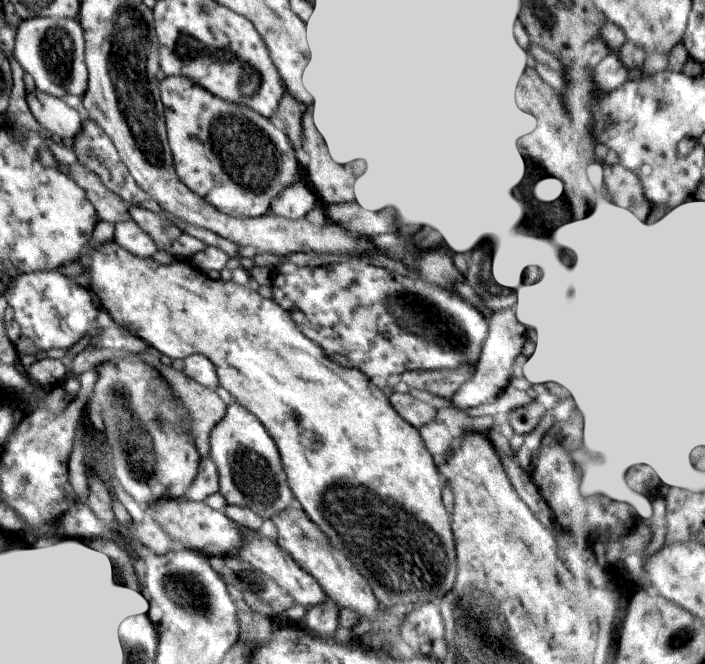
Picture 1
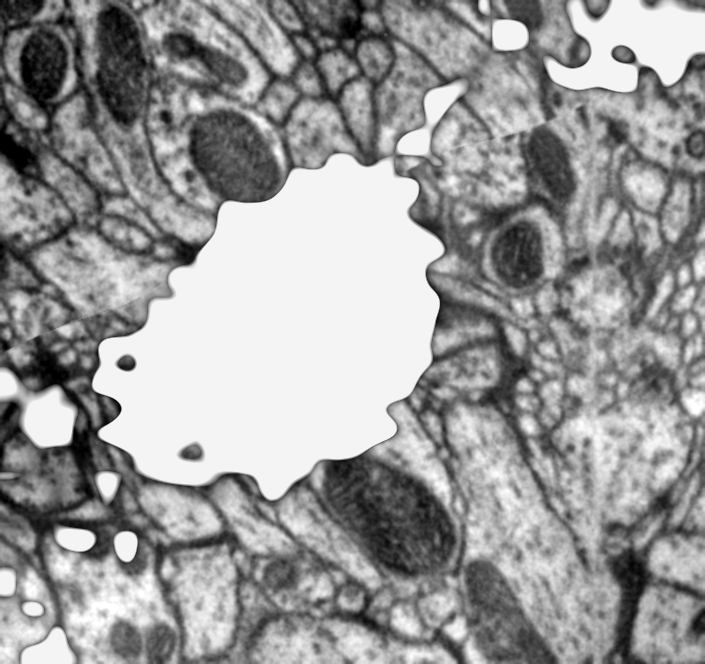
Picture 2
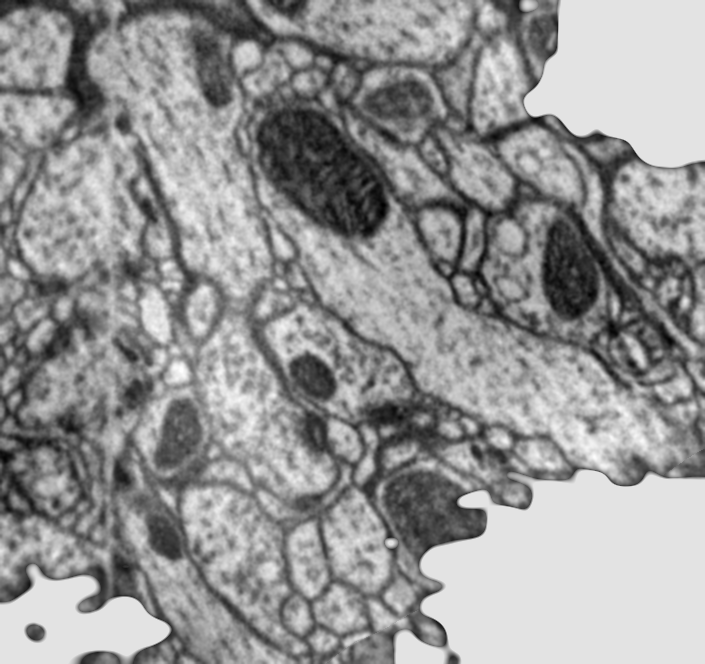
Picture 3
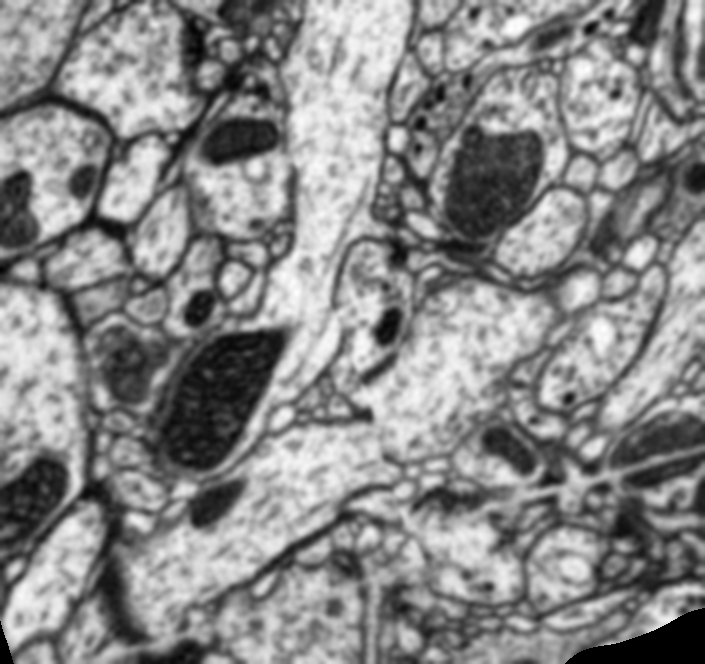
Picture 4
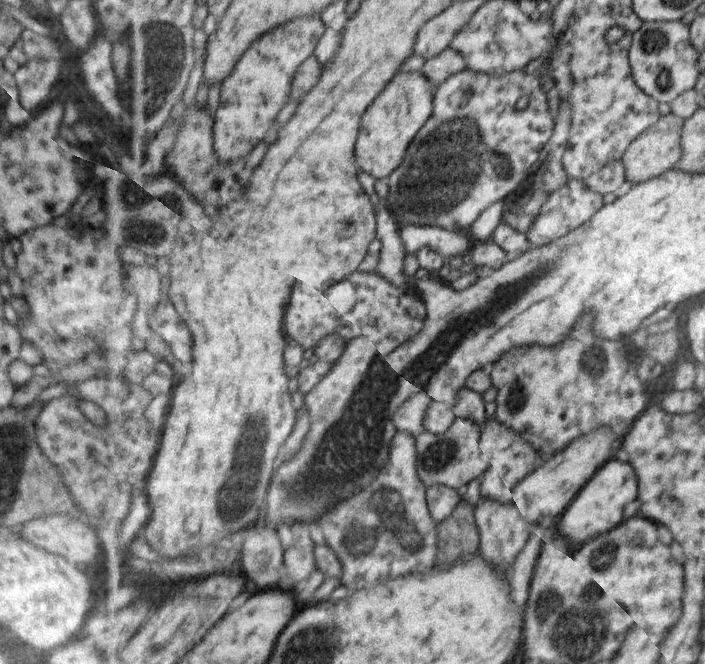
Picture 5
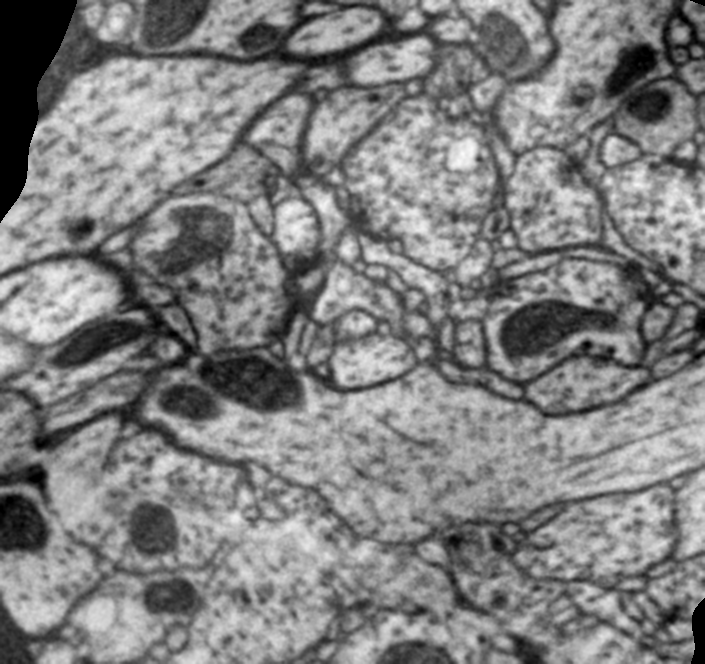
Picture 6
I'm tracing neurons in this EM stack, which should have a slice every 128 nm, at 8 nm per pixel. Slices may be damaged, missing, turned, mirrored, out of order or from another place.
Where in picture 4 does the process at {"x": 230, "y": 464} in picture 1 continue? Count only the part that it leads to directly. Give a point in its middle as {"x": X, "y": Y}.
{"x": 232, "y": 276}

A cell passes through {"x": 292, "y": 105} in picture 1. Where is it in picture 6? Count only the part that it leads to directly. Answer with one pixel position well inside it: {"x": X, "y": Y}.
{"x": 653, "y": 323}

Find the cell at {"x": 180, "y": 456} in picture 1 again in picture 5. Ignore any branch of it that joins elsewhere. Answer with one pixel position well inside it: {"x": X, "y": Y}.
{"x": 548, "y": 395}

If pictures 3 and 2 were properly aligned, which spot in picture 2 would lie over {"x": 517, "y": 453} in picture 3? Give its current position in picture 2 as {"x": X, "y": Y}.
{"x": 156, "y": 228}

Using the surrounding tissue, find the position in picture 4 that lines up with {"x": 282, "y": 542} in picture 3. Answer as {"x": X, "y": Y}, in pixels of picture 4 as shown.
{"x": 554, "y": 311}

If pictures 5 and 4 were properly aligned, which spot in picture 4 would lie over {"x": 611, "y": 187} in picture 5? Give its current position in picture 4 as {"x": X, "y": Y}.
{"x": 427, "y": 35}

